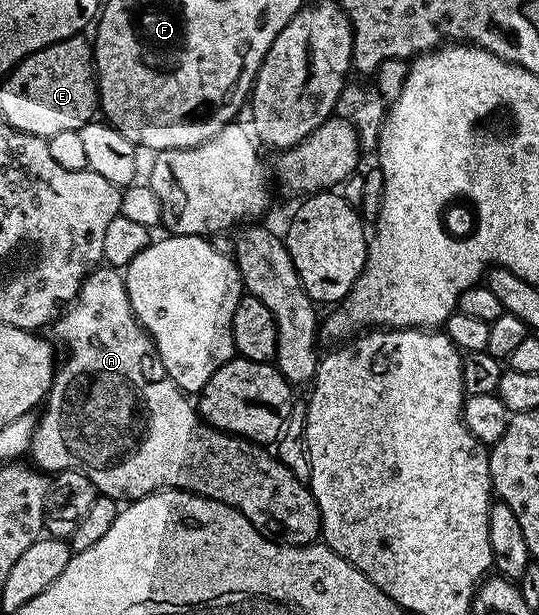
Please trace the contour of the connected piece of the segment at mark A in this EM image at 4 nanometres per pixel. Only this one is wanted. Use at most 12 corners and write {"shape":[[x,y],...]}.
{"shape":[[119,269],[53,321],[33,465],[163,488],[312,544],[309,483],[213,428],[166,375]]}

